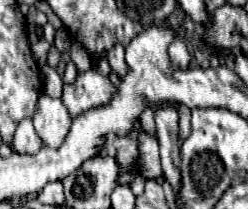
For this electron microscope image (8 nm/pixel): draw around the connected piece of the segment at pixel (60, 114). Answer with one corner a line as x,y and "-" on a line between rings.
41,94
35,108
33,124
43,146
59,148
71,128
71,116
61,100

